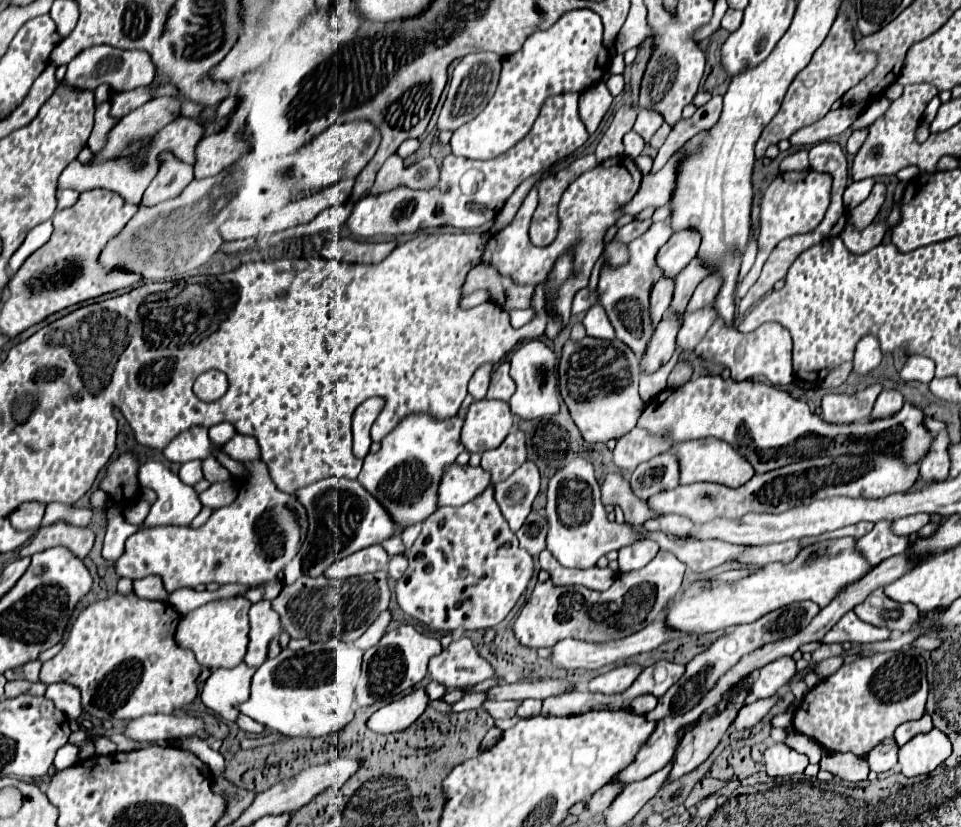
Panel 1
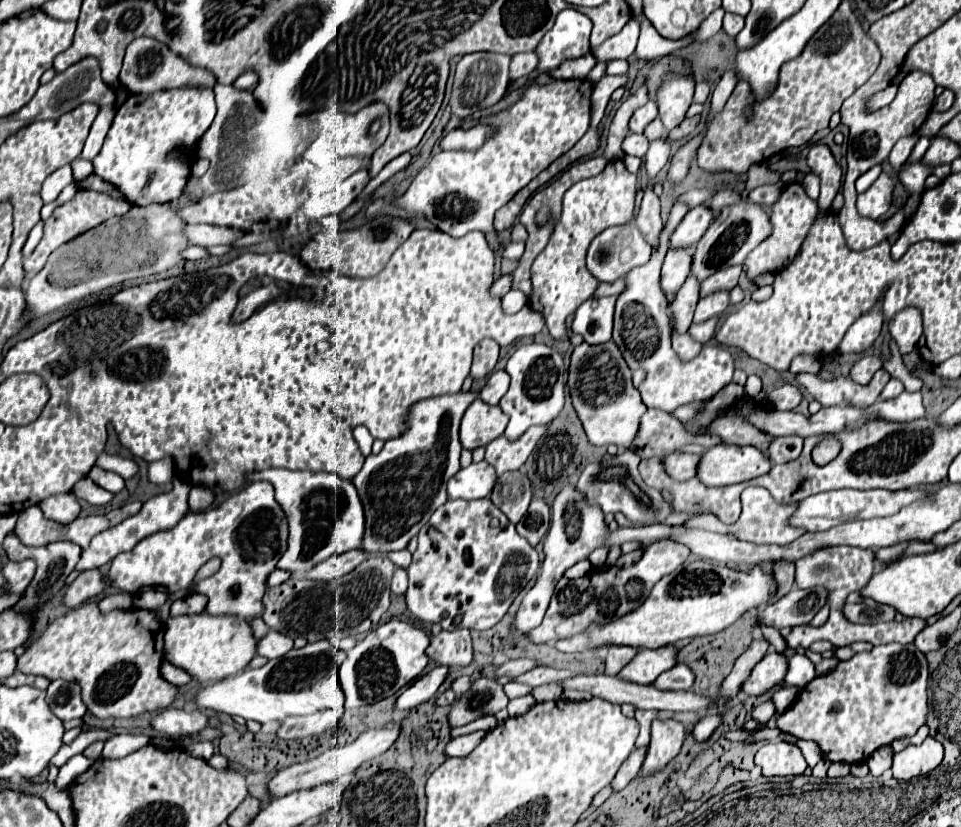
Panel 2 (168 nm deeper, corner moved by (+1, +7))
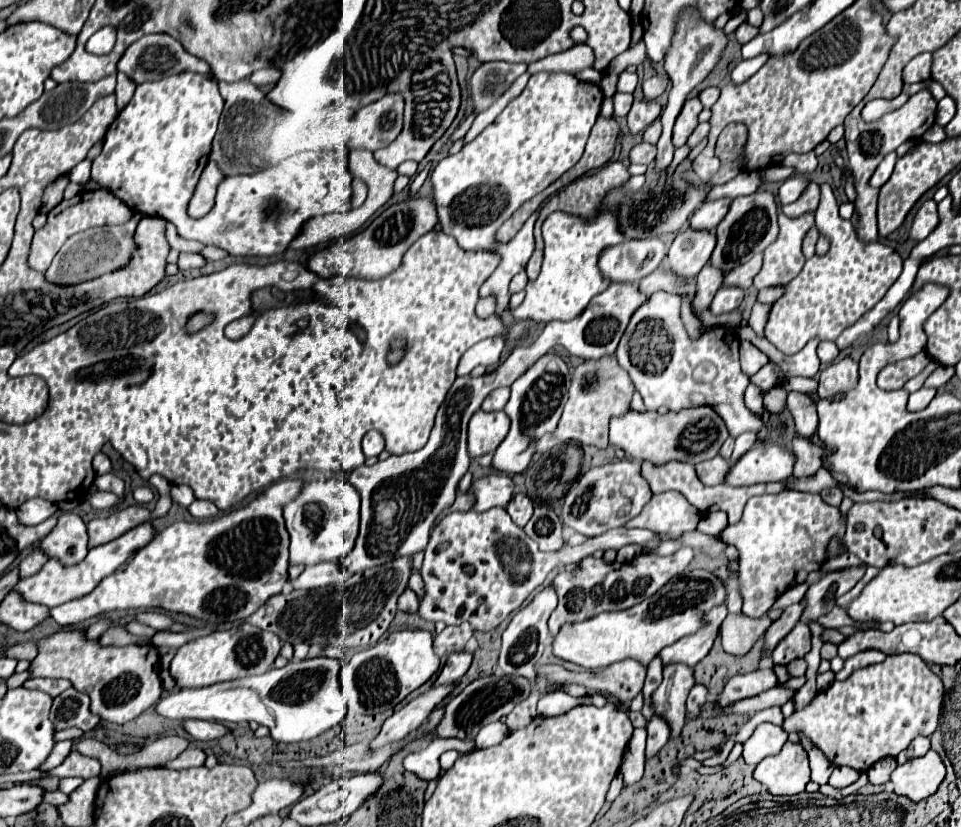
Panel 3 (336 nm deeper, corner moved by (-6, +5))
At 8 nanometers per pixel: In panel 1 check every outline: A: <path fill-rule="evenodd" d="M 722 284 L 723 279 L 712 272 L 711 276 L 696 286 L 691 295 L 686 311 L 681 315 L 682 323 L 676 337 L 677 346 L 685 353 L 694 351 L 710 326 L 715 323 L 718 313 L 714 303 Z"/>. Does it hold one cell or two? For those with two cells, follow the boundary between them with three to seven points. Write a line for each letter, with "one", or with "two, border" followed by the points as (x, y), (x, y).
A: two, border (713, 305), (707, 304), (694, 311), (686, 311)

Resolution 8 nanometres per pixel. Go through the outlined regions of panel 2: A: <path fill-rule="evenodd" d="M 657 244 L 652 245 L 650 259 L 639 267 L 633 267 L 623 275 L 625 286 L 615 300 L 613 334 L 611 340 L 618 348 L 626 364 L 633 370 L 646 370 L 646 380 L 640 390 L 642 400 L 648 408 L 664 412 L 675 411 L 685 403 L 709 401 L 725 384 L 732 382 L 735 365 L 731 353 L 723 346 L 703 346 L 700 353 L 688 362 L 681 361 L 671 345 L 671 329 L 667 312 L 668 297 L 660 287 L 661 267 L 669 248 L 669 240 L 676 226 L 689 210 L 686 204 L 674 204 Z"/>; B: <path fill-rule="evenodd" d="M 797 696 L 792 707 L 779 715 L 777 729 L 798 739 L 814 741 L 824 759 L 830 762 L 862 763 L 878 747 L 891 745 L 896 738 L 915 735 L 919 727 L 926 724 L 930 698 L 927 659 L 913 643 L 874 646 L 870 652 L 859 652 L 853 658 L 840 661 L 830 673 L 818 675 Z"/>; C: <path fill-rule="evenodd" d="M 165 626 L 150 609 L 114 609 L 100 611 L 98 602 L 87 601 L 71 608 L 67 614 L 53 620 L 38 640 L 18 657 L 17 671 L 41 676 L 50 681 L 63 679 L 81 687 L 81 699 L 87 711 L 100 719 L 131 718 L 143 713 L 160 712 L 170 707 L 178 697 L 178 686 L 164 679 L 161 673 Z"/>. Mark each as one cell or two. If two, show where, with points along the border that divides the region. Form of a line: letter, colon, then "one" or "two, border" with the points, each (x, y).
A: one
B: one
C: one

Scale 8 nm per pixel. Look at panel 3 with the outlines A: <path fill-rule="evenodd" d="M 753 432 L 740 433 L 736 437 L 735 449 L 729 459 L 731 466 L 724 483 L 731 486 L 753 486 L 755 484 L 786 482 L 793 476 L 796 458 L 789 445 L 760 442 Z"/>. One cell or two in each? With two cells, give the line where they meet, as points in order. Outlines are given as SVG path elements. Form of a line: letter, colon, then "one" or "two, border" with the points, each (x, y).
A: two, border (759, 441), (746, 453), (731, 466)

